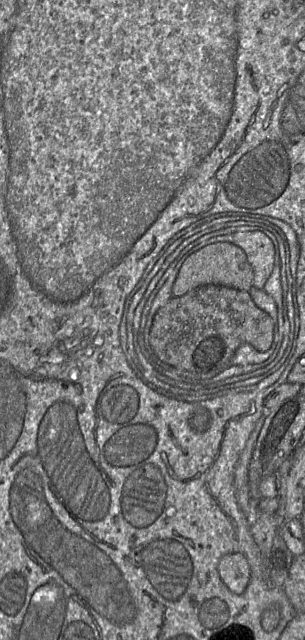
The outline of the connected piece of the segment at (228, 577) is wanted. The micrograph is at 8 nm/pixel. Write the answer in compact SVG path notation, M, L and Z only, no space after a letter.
M243 554L224 555L218 565L221 580L235 594L241 594L248 586L251 569Z

